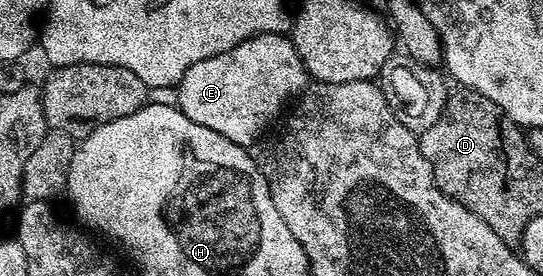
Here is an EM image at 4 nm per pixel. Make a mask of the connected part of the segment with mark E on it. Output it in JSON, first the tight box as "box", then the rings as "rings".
{"box":[177,32,308,146],"rings":[[[262,32],[233,45],[225,54],[189,66],[177,85],[177,106],[197,126],[209,126],[229,142],[251,146],[283,103],[294,101],[308,83],[307,71],[291,39],[277,32]]]}

